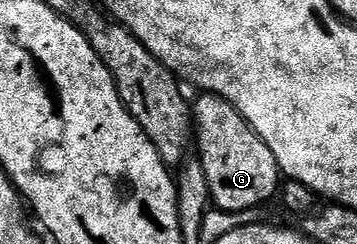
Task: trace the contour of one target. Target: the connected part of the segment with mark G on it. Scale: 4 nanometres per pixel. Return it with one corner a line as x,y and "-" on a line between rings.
201,92
196,105
191,106
190,121
194,126
194,149
198,154
198,160
202,171
206,173
206,183
210,187
210,201
224,213
244,213
247,209
256,209
264,205
268,200
277,196
282,185
282,174
278,163
274,159
274,151
262,143
260,136
242,119
242,115
226,99
222,99
213,93

